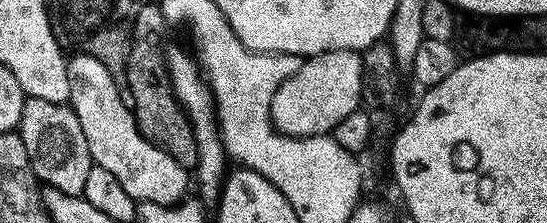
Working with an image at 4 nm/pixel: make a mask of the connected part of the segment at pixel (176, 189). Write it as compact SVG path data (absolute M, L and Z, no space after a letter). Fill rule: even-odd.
M75 54L75 59L69 60L70 69L70 103L74 108L76 117L80 117L80 125L84 125L84 137L88 137L88 149L94 159L94 166L100 169L108 169L120 185L128 192L128 197L132 197L135 203L151 203L152 205L164 205L165 207L175 207L183 202L191 194L192 187L191 172L185 171L168 153L164 153L158 147L154 147L138 131L138 123L134 119L131 104L122 100L122 95L118 92L118 83L115 72L108 70L96 57L91 55Z

